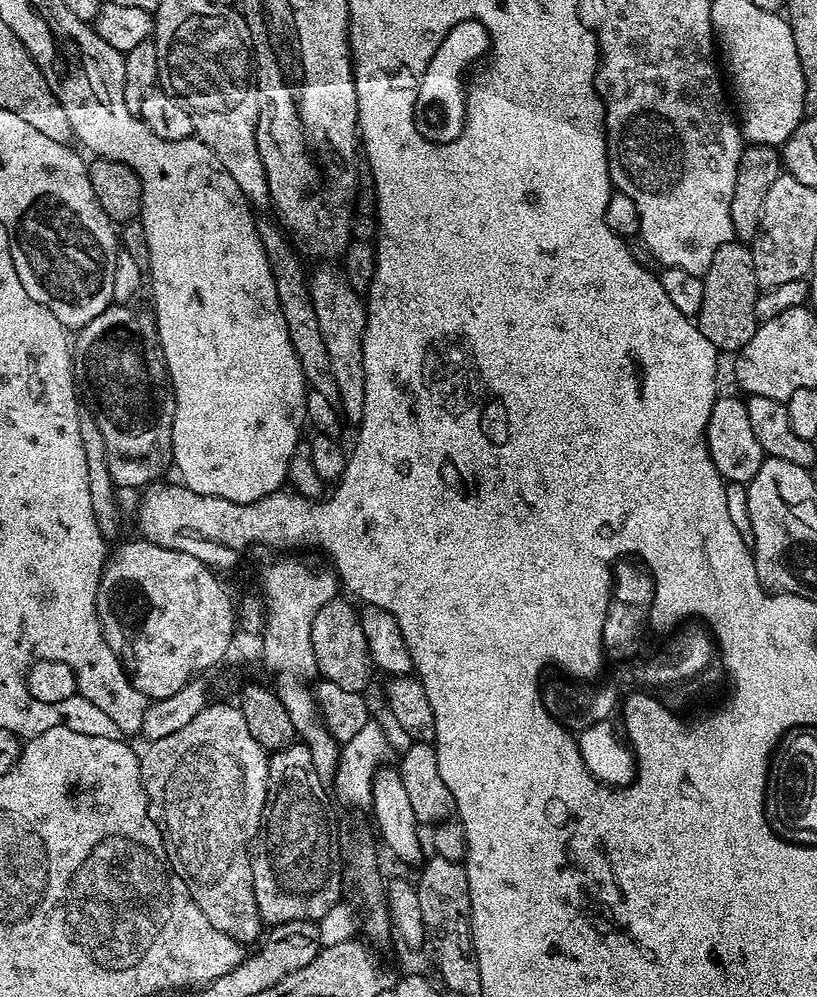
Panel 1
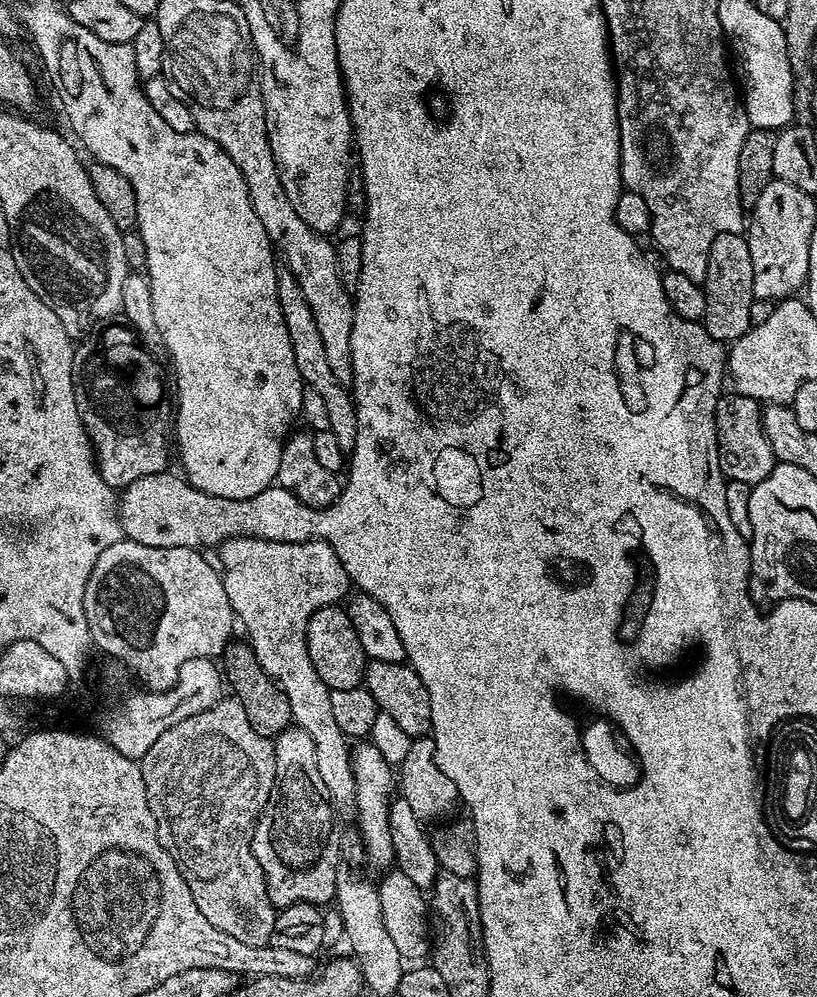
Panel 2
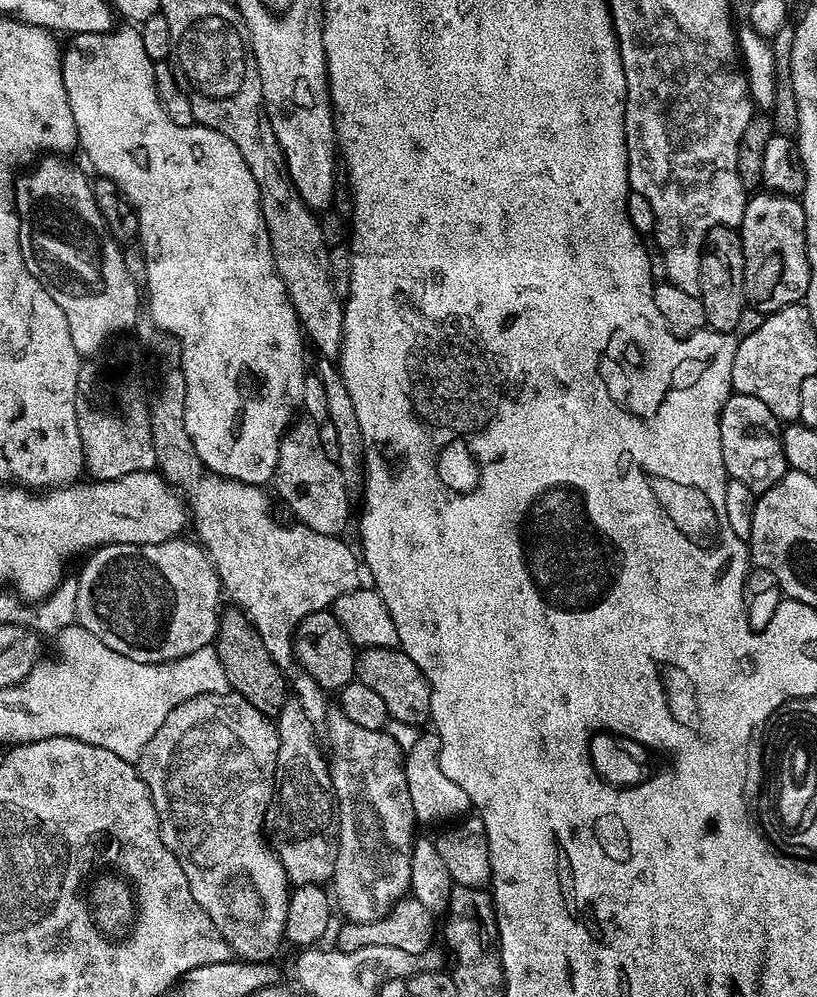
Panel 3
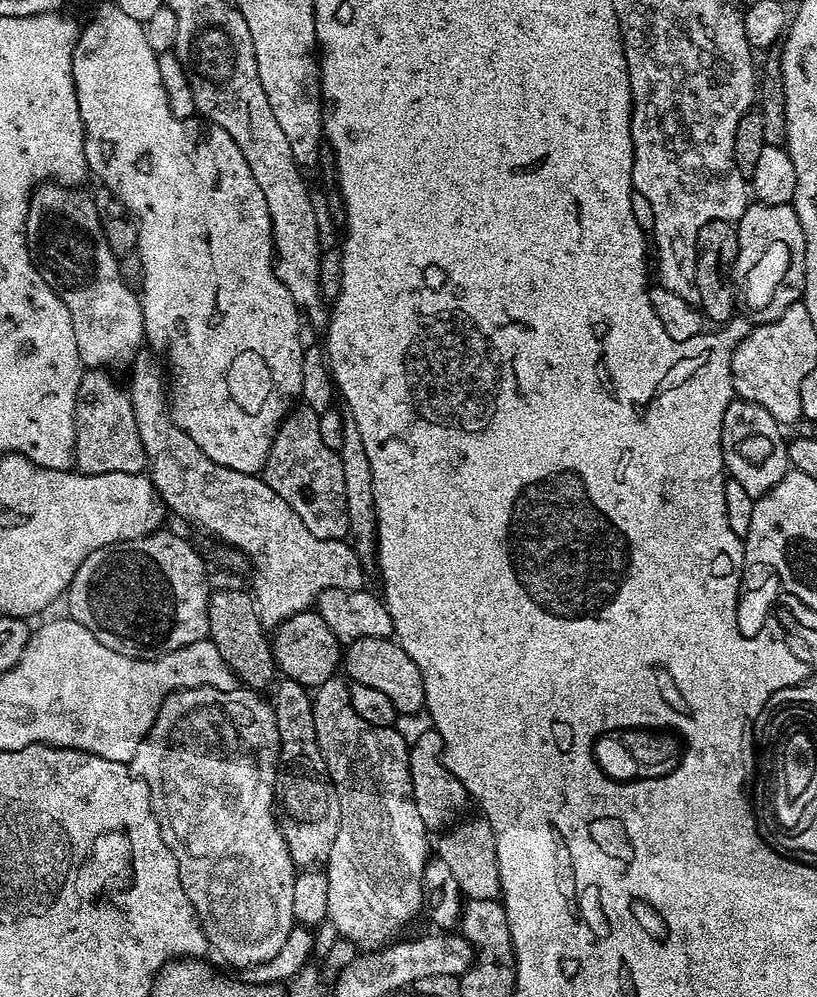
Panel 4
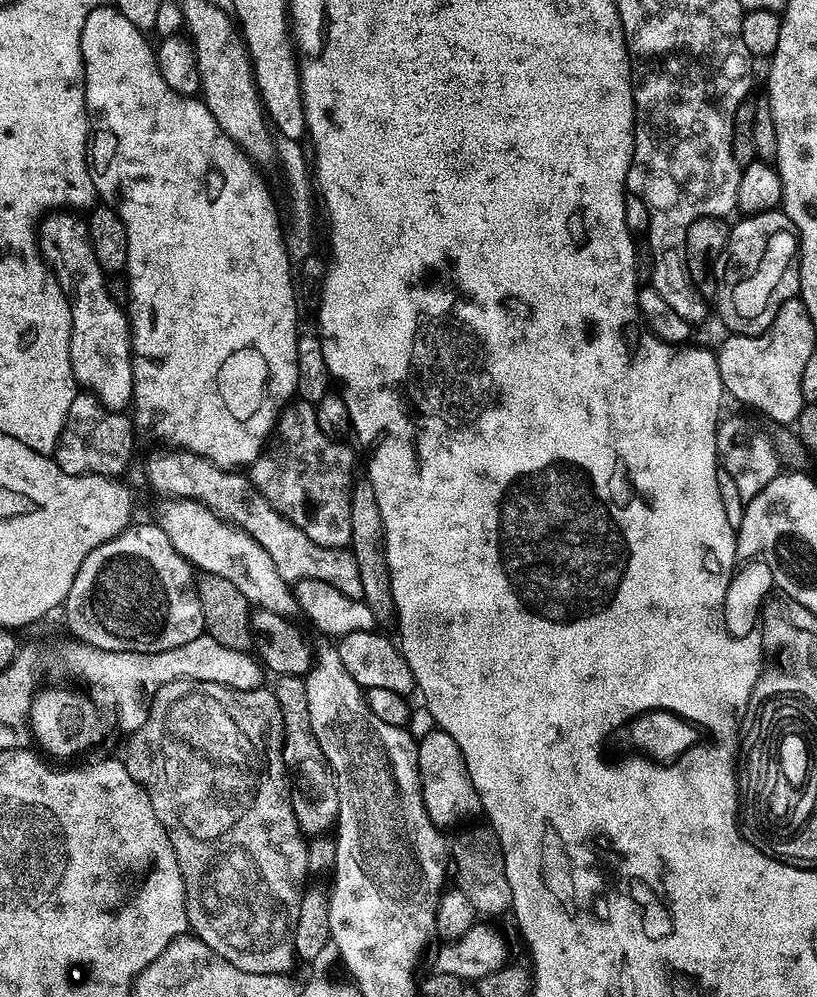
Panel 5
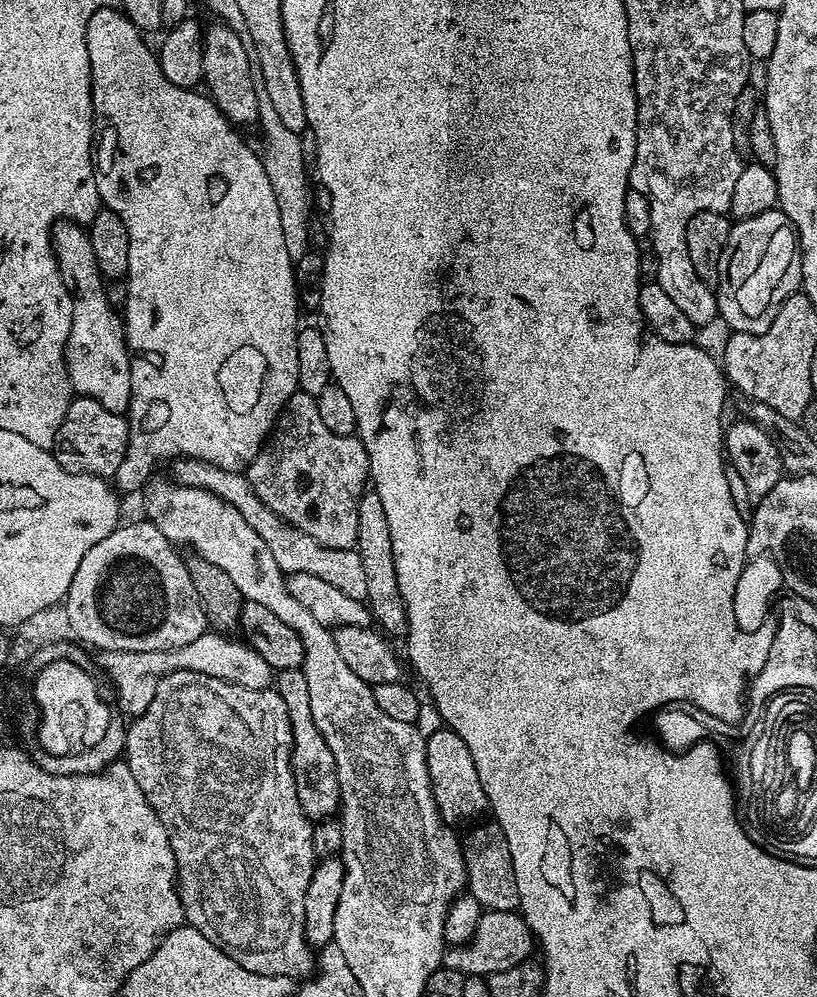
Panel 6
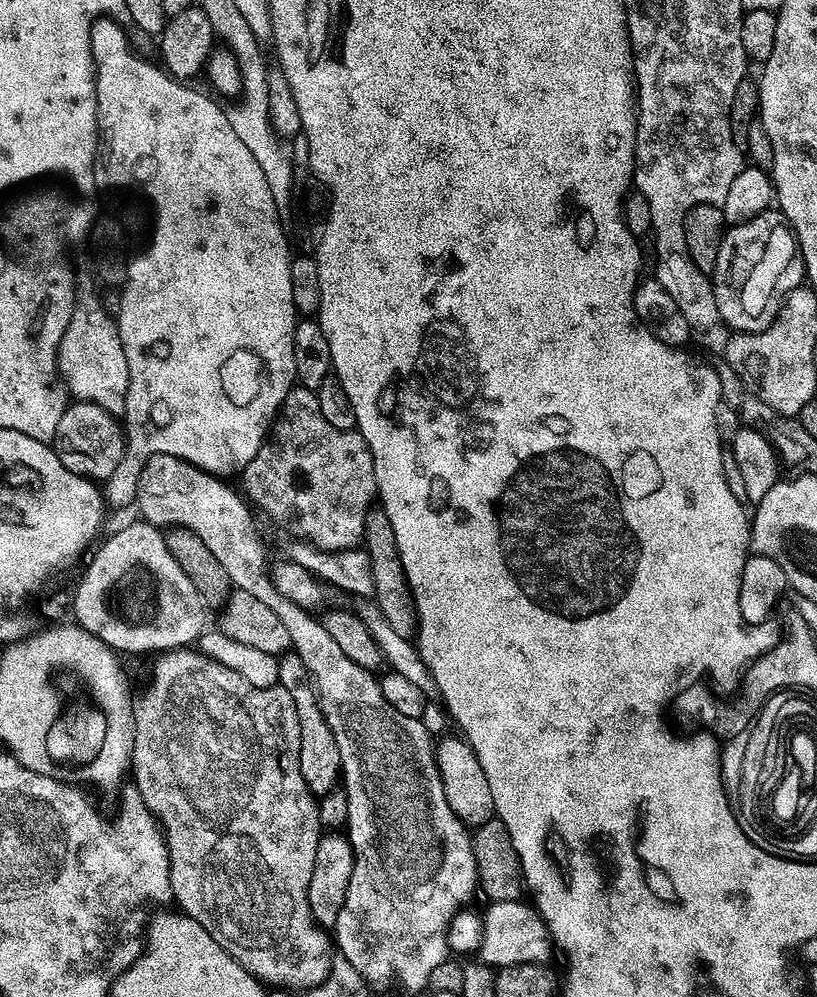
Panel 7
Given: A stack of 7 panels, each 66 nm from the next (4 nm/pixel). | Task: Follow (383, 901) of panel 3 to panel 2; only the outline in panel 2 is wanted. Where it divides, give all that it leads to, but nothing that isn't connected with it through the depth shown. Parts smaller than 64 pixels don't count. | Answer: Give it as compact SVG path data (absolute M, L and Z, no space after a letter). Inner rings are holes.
M360 742L351 749L352 774L356 787L356 807L354 809L355 831L362 845L362 856L376 868L388 870L394 864L394 842L390 838L388 805L394 796L394 768L388 764L386 757L379 753L371 742ZM365 743L365 744L364 744ZM393 790L393 793L392 793ZM360 831L360 832L359 832Z

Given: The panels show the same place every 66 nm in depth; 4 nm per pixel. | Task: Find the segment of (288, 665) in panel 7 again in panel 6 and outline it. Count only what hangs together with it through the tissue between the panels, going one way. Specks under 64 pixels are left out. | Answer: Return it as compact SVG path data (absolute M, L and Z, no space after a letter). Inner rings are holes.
M281 668L275 673L276 693L286 702L286 714L290 718L292 731L292 773L296 783L298 802L308 819L323 821L337 811L340 802L340 783L336 777L334 754L326 746L326 738L314 724L314 713L310 711L310 690L306 686L306 674L300 668Z

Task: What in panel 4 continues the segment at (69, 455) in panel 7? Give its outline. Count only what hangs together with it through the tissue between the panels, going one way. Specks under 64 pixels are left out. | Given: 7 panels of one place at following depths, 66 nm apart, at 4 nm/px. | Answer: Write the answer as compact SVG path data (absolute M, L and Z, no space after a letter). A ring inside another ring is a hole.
M88 370L80 377L76 395L75 471L85 476L143 473L148 459L142 438L138 438L138 422L134 422L129 389L119 388L108 375L104 370Z

